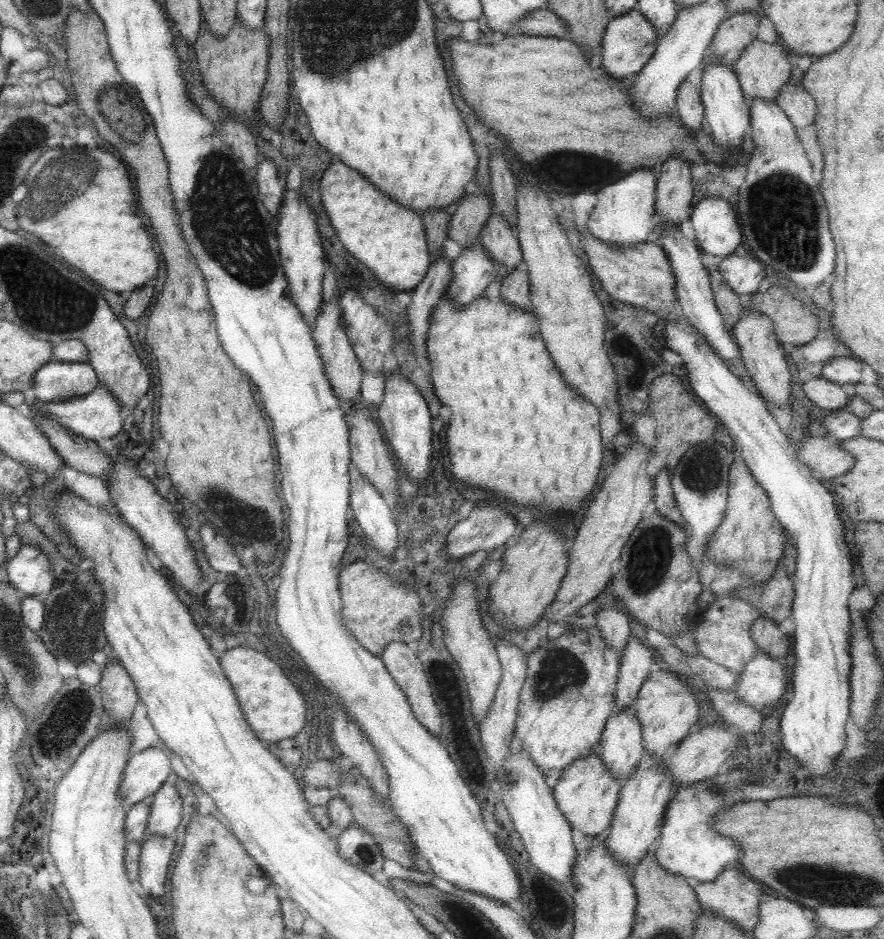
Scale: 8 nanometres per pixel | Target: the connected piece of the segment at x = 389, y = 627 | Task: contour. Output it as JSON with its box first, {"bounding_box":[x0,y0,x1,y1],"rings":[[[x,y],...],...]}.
{"bounding_box":[338,562,421,656],"rings":[[[352,562],[346,565],[338,572],[338,591],[342,602],[341,618],[343,624],[349,630],[351,636],[368,650],[371,654],[377,656],[381,655],[383,647],[391,641],[402,642],[414,645],[415,641],[421,634],[421,621],[419,606],[419,595],[409,589],[409,587],[403,585],[401,581],[395,581],[395,579],[389,577],[380,568],[371,565],[371,563]]]}

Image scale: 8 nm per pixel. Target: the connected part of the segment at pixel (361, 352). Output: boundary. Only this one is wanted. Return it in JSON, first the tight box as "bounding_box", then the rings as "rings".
{"bounding_box":[338,289,395,376],"rings":[[[347,289],[338,296],[339,307],[341,307],[341,320],[345,325],[345,333],[351,342],[352,350],[357,357],[363,371],[375,376],[381,374],[383,358],[388,350],[392,350],[395,333],[392,330],[391,322],[383,319],[373,307],[361,297],[361,293]]]}

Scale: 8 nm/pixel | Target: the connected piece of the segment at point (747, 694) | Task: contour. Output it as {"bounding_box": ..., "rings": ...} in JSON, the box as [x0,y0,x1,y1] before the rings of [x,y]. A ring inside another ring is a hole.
{"bounding_box":[732,652,787,710],"rings":[[[757,652],[751,660],[743,665],[743,670],[738,674],[737,685],[732,689],[736,698],[739,698],[745,705],[754,710],[763,708],[763,706],[776,705],[783,701],[783,693],[786,692],[787,675],[786,668],[782,660],[769,657],[768,654]]]}

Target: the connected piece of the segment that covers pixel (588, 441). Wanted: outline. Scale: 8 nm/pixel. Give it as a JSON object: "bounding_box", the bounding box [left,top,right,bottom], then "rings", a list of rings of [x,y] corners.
{"bounding_box":[424,296,604,518],"rings":[[[443,296],[439,300],[435,309],[431,311],[431,321],[427,327],[426,339],[424,340],[424,348],[431,367],[430,375],[433,384],[435,397],[443,405],[449,408],[451,414],[449,422],[447,422],[447,450],[449,450],[449,462],[451,462],[451,472],[457,480],[481,488],[485,492],[489,492],[490,496],[501,496],[519,504],[522,509],[535,508],[539,512],[539,517],[547,518],[547,516],[555,516],[557,510],[566,513],[575,510],[581,510],[581,504],[584,496],[595,492],[595,479],[599,466],[601,466],[601,453],[604,450],[599,428],[599,416],[597,409],[585,401],[581,395],[577,395],[563,377],[559,373],[559,369],[553,365],[550,356],[544,348],[544,343],[540,340],[537,326],[537,319],[529,311],[523,311],[503,302],[501,299],[497,302],[486,299],[485,297],[477,297],[468,305],[457,307],[449,297]]]}

